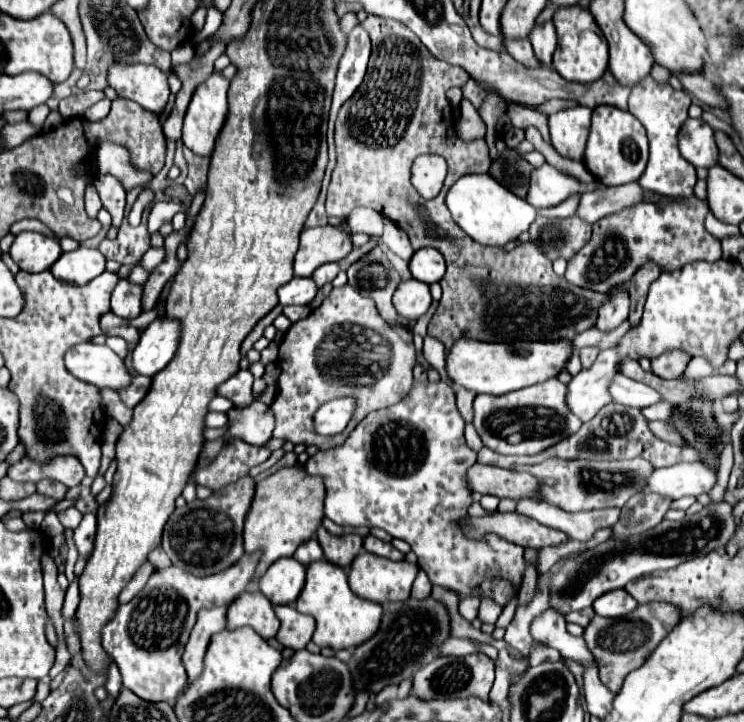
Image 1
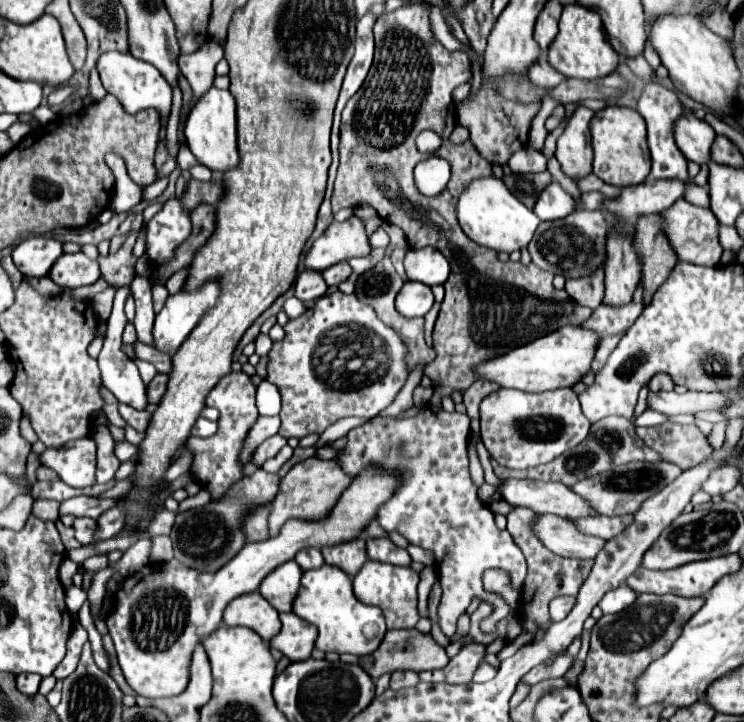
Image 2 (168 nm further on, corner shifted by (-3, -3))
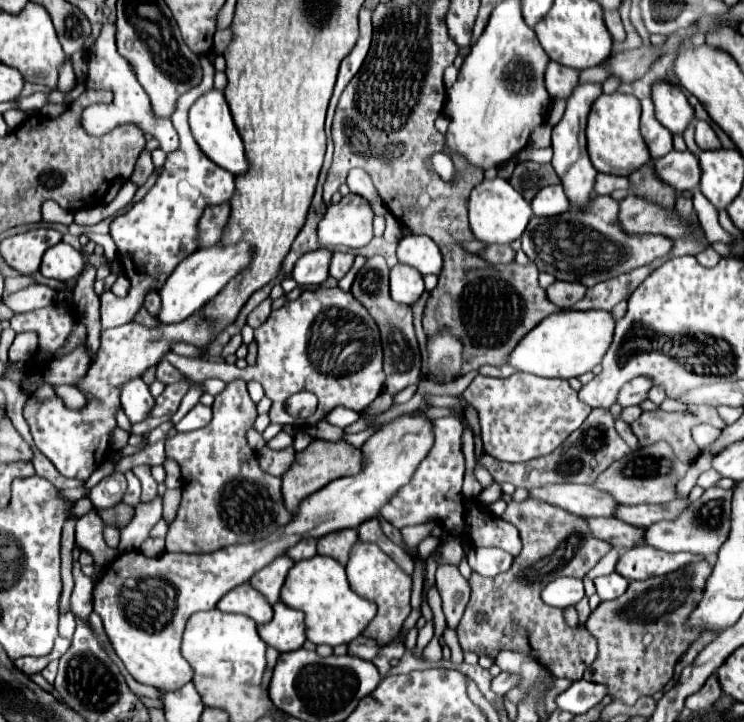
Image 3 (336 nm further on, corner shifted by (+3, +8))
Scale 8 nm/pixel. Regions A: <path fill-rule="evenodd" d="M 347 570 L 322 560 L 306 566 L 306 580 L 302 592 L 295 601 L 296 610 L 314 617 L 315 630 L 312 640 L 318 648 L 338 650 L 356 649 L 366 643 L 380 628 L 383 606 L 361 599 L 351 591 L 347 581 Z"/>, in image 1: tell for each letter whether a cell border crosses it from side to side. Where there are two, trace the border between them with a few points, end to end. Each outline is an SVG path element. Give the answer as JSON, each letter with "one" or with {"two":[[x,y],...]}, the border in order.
{"A":"one"}

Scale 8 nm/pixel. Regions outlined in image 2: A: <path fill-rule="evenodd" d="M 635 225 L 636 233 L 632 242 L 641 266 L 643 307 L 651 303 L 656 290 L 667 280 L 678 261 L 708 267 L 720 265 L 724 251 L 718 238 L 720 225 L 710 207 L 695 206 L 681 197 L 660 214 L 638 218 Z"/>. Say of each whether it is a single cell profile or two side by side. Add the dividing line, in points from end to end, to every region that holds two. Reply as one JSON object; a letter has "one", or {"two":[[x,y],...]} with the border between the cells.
{"A":{"two":[[660,214],[663,234],[678,260]]}}

